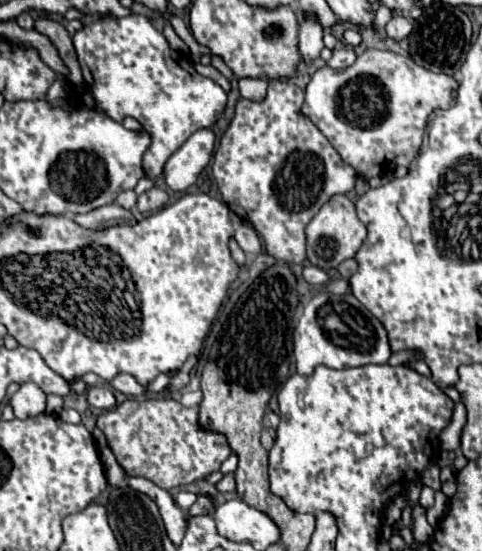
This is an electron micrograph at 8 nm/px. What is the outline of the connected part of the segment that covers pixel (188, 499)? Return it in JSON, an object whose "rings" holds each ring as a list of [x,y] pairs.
{"rings":[[[186,490],[180,491],[175,496],[176,505],[180,507],[183,511],[188,511],[188,509],[195,503],[197,496]]]}

